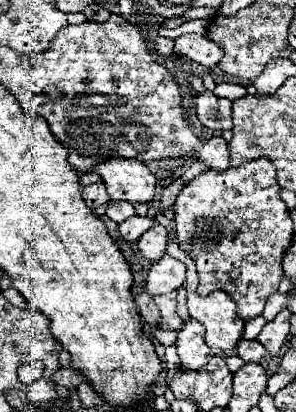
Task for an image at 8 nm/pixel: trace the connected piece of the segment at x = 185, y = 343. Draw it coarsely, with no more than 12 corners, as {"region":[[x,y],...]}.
{"region":[[189,319],[177,335],[183,367],[201,369],[211,349],[205,331]]}

